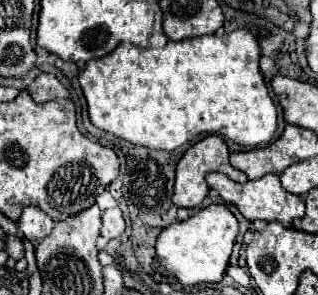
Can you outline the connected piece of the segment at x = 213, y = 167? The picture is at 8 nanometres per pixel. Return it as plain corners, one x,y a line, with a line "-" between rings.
207,136
203,140
199,140
197,144
193,144
185,154
183,158
179,160
179,166
177,166
177,176
175,176
175,190
173,190
173,202
175,206
183,206
183,208
197,208
209,194
209,186
205,182
205,176
209,172
221,172
221,174
227,174
231,180
239,182
239,184
245,184
247,182
247,174
233,168
229,164
229,148
225,144
223,138
219,136

